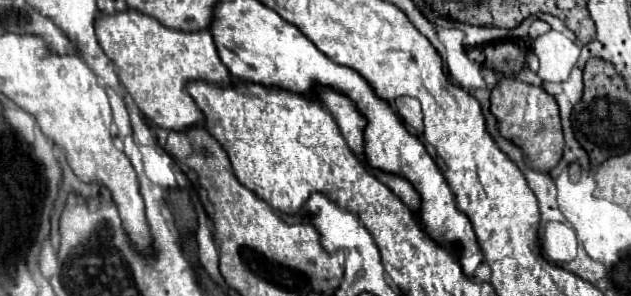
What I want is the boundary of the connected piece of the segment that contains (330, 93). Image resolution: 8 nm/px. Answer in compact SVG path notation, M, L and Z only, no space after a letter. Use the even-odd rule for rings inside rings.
M319 88L317 98L319 102L323 102L323 106L331 112L335 122L339 124L351 150L355 150L355 154L363 160L363 130L367 124L363 114L359 114L357 106L347 96L331 88Z

